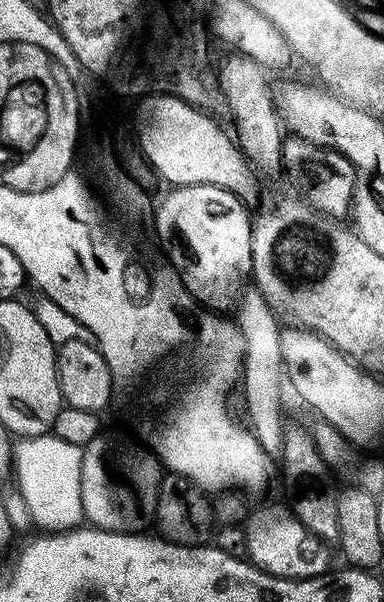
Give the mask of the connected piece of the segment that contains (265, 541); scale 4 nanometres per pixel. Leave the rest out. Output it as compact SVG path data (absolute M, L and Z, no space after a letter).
M265 506L262 510L253 510L244 523L245 546L249 549L248 561L257 569L272 574L275 578L287 578L290 580L317 580L329 566L330 547L320 539L314 537L309 530L303 528L303 524L292 512L292 509L281 506Z

